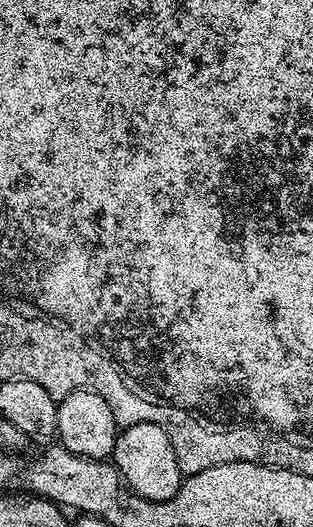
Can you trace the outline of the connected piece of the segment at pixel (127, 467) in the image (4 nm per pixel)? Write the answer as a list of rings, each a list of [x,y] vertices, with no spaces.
[[[143,422],[123,427],[117,433],[111,461],[116,471],[124,477],[124,483],[146,500],[158,500],[159,502],[170,500],[170,496],[178,492],[182,475],[178,468],[176,453],[170,436],[158,424]]]

